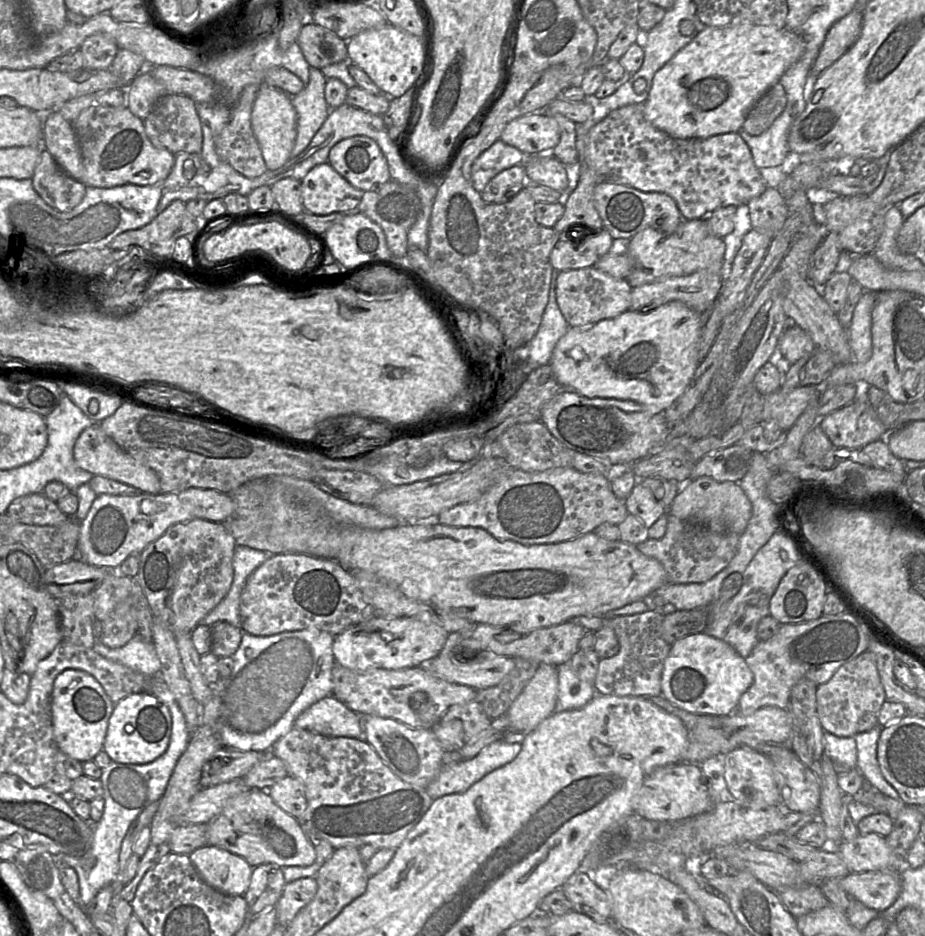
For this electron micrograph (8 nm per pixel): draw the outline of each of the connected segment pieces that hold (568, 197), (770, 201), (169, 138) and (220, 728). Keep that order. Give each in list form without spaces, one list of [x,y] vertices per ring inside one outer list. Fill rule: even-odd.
[[[593,116],[585,122],[575,124],[579,181],[576,189],[568,191],[561,201],[565,206],[565,212],[553,227],[559,238],[570,225],[583,225],[596,233],[604,229],[603,221],[594,205],[594,190],[602,181],[588,165],[588,139],[591,129],[596,124]]]
[[[771,187],[748,202],[751,224],[764,234],[775,234],[783,227],[789,213],[789,207],[781,193]]]
[[[164,93],[143,120],[143,124],[147,137],[156,148],[176,154],[199,152],[202,147],[202,129],[196,103],[186,95]]]
[[[302,629],[296,631],[285,631],[271,636],[255,636],[244,632],[238,649],[232,655],[233,669],[229,676],[219,677],[218,680],[211,685],[212,696],[210,700],[203,705],[201,712],[201,723],[210,726],[217,735],[221,745],[224,748],[232,748],[240,751],[269,751],[272,745],[287,732],[294,727],[295,719],[308,707],[315,702],[332,695],[333,681],[332,669],[335,663],[332,644],[335,636],[329,632],[319,631],[317,629]]]

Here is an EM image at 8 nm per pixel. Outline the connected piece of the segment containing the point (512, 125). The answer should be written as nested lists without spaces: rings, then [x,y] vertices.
[[[547,111],[535,112],[511,121],[500,139],[526,155],[538,155],[553,151],[560,141],[560,128]]]

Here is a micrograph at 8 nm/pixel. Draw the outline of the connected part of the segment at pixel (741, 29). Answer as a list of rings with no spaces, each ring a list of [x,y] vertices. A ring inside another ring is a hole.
[[[752,23],[706,26],[655,74],[644,103],[644,118],[677,139],[739,132],[749,110],[804,50],[802,37],[785,27]]]

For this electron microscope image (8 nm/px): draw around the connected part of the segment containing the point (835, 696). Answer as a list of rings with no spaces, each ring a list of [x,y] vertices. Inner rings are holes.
[[[867,650],[843,664],[816,692],[817,713],[823,729],[839,737],[855,737],[860,718],[865,713],[878,714],[886,700],[875,657]]]

